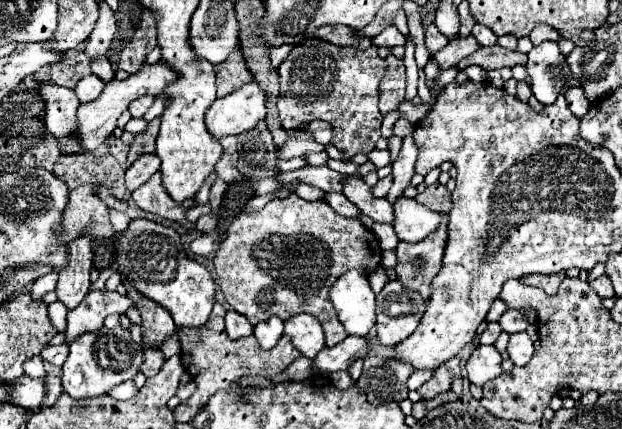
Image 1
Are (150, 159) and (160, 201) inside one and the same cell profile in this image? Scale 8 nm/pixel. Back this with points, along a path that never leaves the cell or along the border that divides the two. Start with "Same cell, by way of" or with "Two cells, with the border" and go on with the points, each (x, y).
Two cells, with the border (133, 193), (139, 186), (148, 182), (155, 172), (160, 171)

